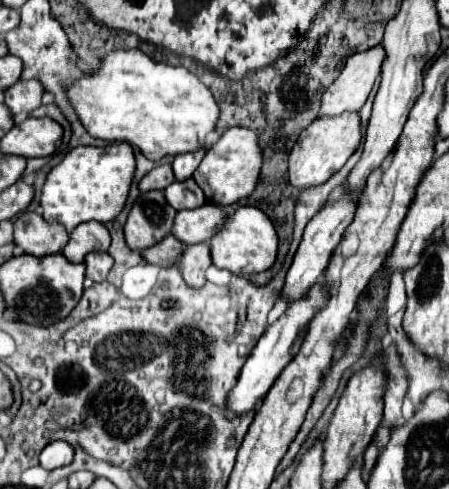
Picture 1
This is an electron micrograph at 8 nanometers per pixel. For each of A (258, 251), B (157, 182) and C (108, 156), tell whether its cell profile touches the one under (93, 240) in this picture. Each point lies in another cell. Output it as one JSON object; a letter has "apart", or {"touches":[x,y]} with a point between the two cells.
{"A":"apart","B":"apart","C":{"touches":[88,221]}}

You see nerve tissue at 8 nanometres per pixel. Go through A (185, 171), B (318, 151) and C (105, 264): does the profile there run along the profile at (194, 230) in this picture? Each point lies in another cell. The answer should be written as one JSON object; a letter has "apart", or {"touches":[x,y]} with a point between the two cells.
{"A":"apart","B":"apart","C":"apart"}

